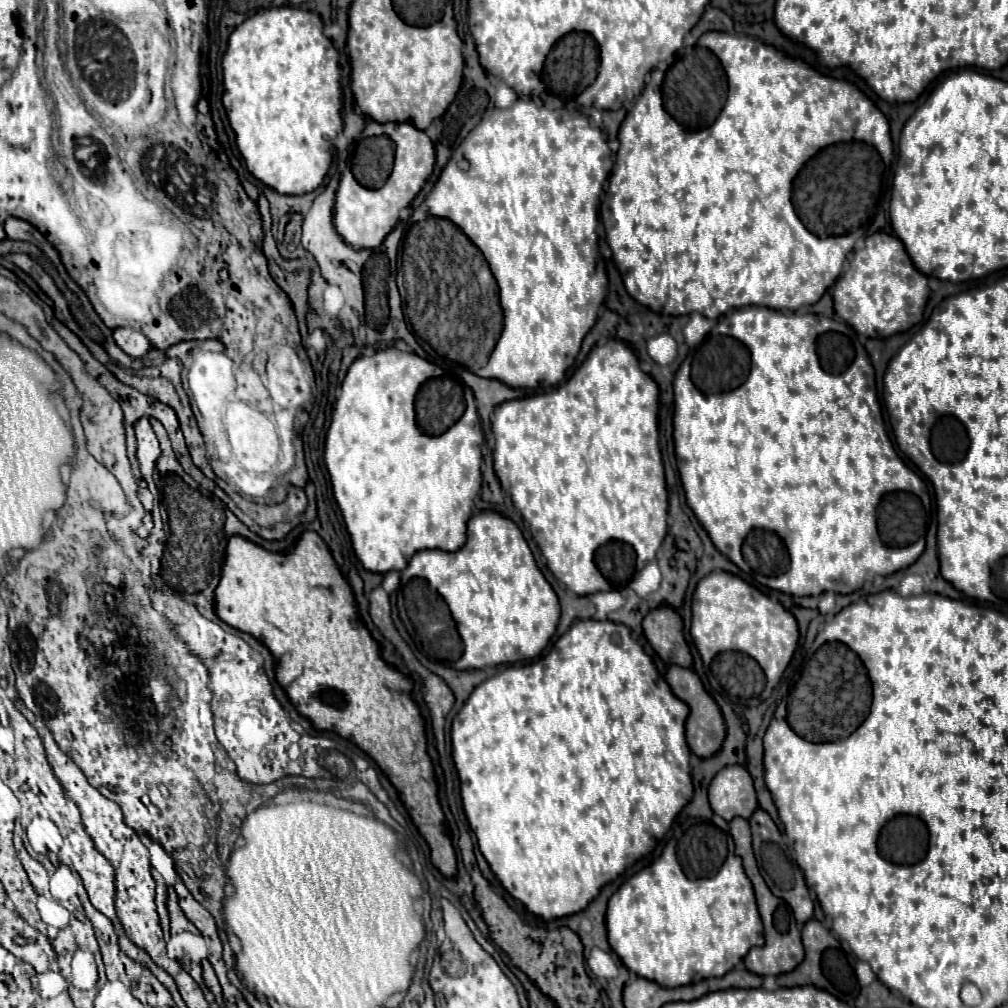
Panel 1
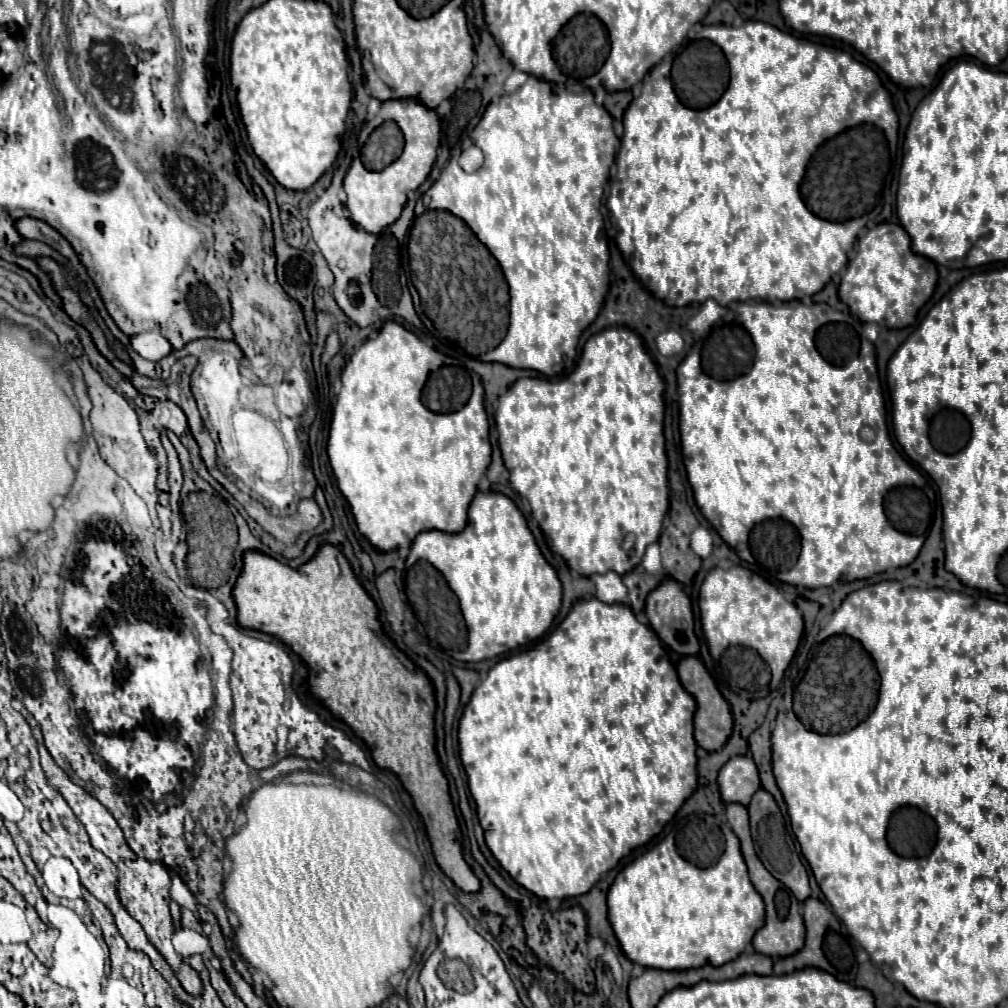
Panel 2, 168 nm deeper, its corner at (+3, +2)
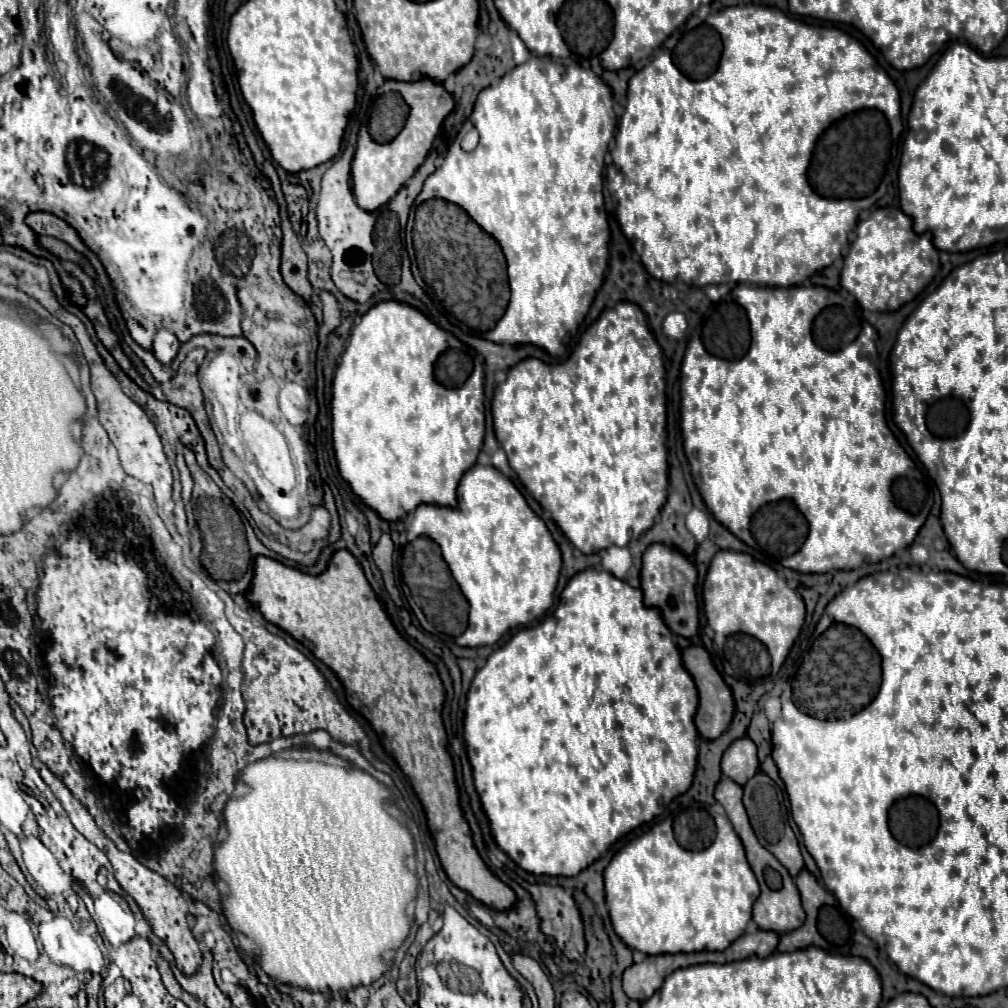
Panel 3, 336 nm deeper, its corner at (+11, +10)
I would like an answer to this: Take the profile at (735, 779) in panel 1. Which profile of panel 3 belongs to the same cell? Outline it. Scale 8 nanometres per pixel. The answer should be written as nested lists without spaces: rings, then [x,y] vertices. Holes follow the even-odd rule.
[[[744,736],[738,738],[730,744],[730,748],[724,752],[722,758],[722,774],[736,780],[740,786],[744,786],[750,778],[750,766],[752,766],[752,776],[758,772],[758,754],[756,754],[756,744]],[[750,754],[752,754],[752,764],[750,764]]]

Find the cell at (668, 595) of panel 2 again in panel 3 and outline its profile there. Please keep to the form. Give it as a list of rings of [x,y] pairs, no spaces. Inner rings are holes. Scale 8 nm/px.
[[[650,544],[642,562],[642,592],[644,604],[660,608],[668,628],[684,638],[692,638],[698,632],[698,600],[696,600],[696,566],[674,546]]]

